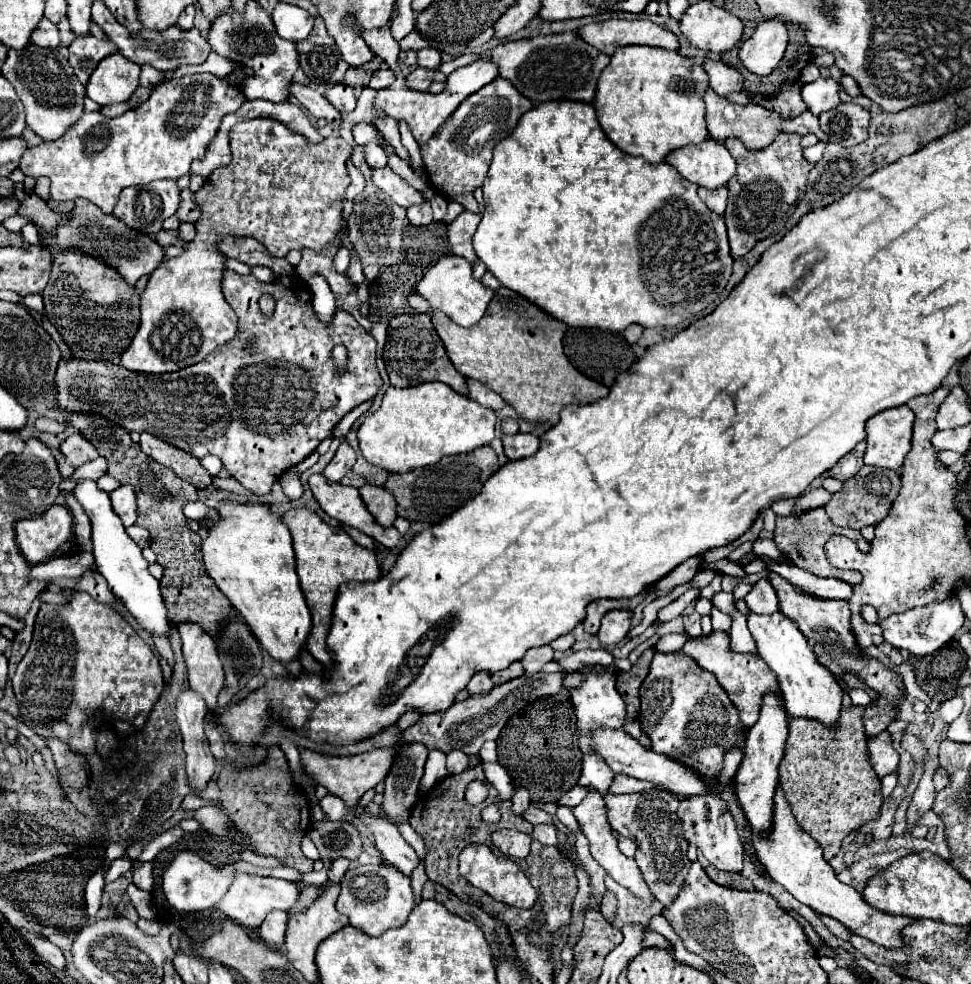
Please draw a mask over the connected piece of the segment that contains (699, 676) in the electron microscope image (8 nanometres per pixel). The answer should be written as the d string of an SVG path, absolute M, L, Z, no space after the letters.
M682 652L654 654L650 674L640 688L640 700L640 724L642 732L652 742L650 748L658 754L698 768L702 776L716 776L722 768L722 754L736 744L744 746L738 712L718 684L716 676L702 670Z

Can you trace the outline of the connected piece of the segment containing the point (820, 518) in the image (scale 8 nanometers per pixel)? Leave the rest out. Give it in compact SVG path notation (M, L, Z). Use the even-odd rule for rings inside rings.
M812 508L812 510L806 510L804 514L778 516L778 518L776 518L776 528L774 528L774 542L776 542L778 550L780 550L794 566L798 566L798 568L802 568L802 570L806 570L806 572L812 572L812 574L816 574L816 576L840 578L840 580L844 580L844 582L848 582L848 584L854 586L854 584L858 584L858 582L862 580L862 574L856 572L856 570L838 570L838 568L834 568L834 566L828 562L826 554L824 554L824 544L828 542L830 536L836 536L836 534L852 538L852 540L858 544L860 552L868 552L868 542L862 538L862 534L860 534L858 530L854 530L854 528L840 528L840 526L832 524L832 520L828 520L828 514L826 514L824 508Z

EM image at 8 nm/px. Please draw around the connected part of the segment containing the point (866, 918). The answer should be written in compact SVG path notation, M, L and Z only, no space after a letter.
M778 788L776 800L774 800L774 828L768 838L754 836L754 848L764 864L770 878L774 878L778 884L782 884L794 898L798 898L802 904L810 906L822 916L830 916L844 926L848 926L854 934L868 938L870 942L884 946L884 948L902 948L902 928L912 924L914 920L908 916L894 916L884 914L876 908L872 908L864 898L848 884L842 884L834 872L834 868L822 858L822 848L798 826L788 802L784 800L782 790Z

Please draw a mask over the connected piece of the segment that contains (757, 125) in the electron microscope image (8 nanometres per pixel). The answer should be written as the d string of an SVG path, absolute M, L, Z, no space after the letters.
M712 88L706 90L704 102L706 102L706 126L708 126L708 132L710 132L710 138L714 138L716 142L724 142L728 138L740 138L746 148L762 150L768 144L772 144L780 132L800 134L800 136L810 132L810 134L816 134L822 142L828 142L828 136L818 126L818 118L812 116L808 110L802 112L800 116L782 118L778 112L772 112L772 110L768 110L764 106L758 106L758 104L746 104L746 106L734 104L728 98L722 98L716 92L712 92Z

